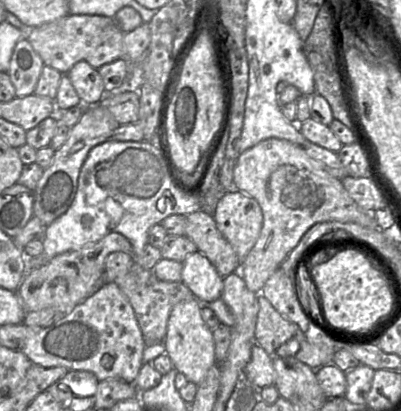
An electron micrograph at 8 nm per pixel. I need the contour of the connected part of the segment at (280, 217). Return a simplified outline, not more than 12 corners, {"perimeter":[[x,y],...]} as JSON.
{"perimeter":[[301,146],[241,153],[237,190],[258,202],[259,237],[239,269],[261,293],[315,224],[379,228]]}

